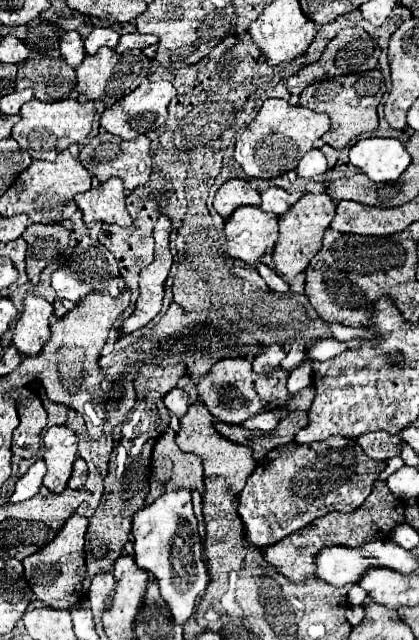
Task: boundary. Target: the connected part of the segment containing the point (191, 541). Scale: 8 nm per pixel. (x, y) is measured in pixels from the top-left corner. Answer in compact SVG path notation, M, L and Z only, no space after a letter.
M172 490L160 496L154 504L144 506L140 512L136 512L134 524L132 524L132 536L134 536L134 562L140 570L146 570L160 586L160 594L166 600L170 614L176 624L184 624L192 614L196 606L196 598L208 584L208 572L204 562L200 560L202 556L202 544L198 536L198 520L192 510L192 496L188 490Z

